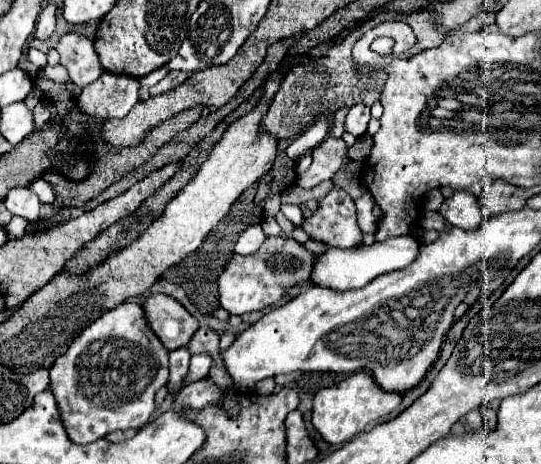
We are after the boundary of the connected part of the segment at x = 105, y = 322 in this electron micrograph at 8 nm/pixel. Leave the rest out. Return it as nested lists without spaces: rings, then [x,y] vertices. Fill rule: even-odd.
[[[122,303],[104,313],[90,327],[86,327],[50,367],[50,391],[58,403],[60,419],[66,427],[66,435],[72,443],[88,445],[116,429],[140,429],[154,413],[154,395],[168,381],[168,349],[160,343],[150,329],[144,307],[136,303]]]

